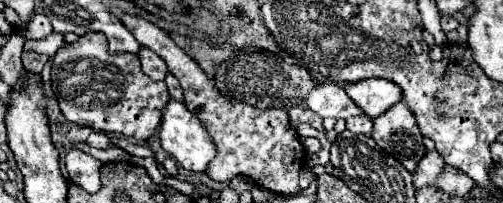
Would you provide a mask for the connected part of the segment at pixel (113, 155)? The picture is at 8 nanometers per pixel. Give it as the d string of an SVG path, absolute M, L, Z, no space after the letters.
M78 144L78 148L80 148L82 152L94 156L94 158L98 158L98 160L104 162L104 164L106 164L106 162L130 160L128 152L124 152L124 150L120 150L120 148L104 148L104 150L98 150L98 148L92 148L92 146L88 146L88 144Z

